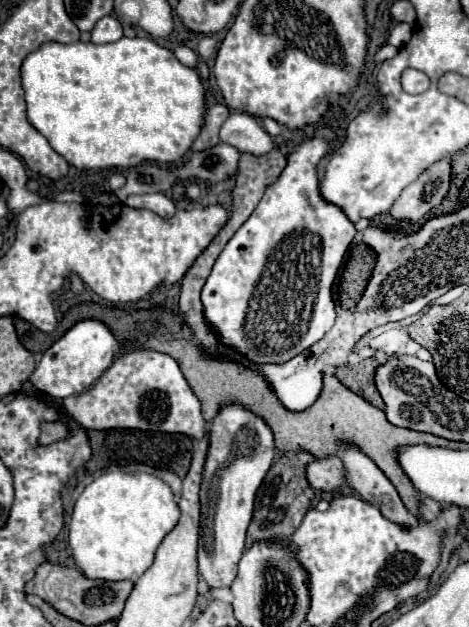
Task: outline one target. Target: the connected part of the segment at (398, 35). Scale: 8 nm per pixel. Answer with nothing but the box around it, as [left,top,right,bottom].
[389,23,413,47]

